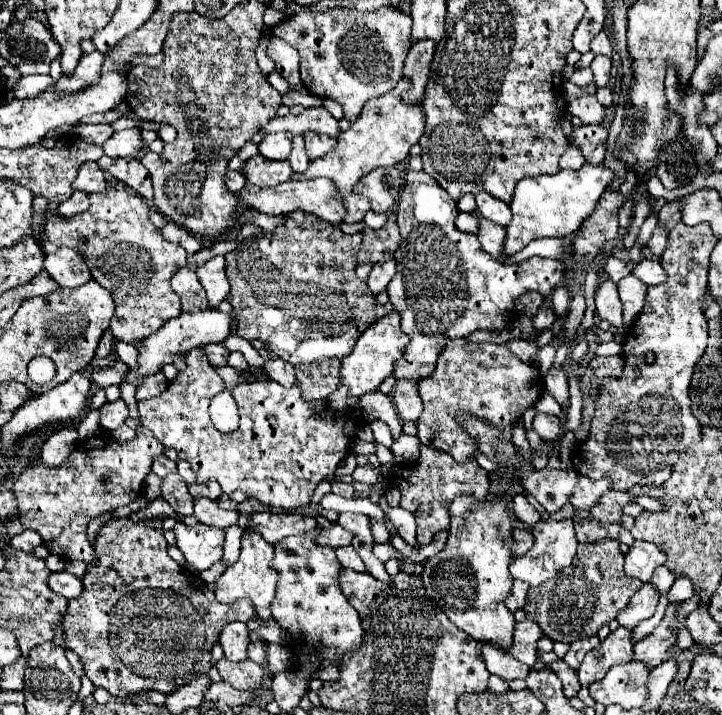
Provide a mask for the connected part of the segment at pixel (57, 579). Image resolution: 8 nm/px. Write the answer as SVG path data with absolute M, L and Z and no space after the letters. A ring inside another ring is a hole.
M53 572L49 576L49 588L53 592L57 592L57 594L61 594L61 596L71 600L71 598L77 598L81 594L83 584L81 584L79 578L75 578L69 572Z

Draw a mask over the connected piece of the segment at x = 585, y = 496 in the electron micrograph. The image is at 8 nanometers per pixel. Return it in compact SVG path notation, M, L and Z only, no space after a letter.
M587 476L579 478L579 484L571 496L571 504L577 510L591 510L599 498L611 490L611 478L601 478L601 480L589 480Z

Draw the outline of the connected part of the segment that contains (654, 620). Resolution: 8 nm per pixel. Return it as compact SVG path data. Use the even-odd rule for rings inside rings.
M661 596L655 614L651 618L643 620L643 622L633 629L633 642L637 643L642 640L660 624L667 606L669 606L669 598L667 598L667 596Z

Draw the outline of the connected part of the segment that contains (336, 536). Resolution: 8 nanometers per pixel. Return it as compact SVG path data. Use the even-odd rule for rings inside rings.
M335 524L329 530L323 530L321 536L317 538L319 544L323 546L331 546L331 548L339 548L339 546L347 546L351 542L351 532L343 530L339 524Z

